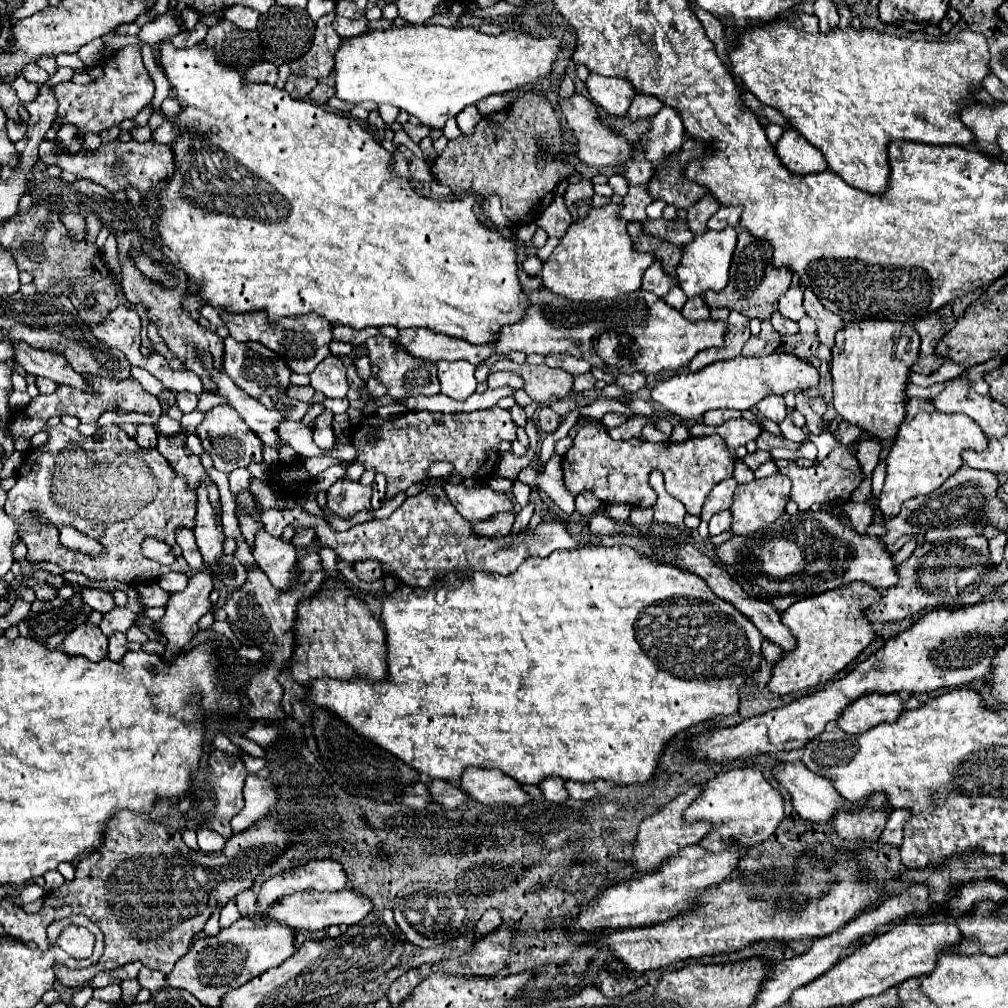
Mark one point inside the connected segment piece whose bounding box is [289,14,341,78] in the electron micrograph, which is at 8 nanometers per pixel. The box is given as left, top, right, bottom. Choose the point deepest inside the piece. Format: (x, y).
(318, 62)

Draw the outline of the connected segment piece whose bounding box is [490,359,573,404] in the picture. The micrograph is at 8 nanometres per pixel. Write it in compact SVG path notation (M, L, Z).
M505 359L496 362L490 368L490 372L507 370L517 372L525 386L523 390L531 396L533 402L545 404L551 400L559 400L569 396L573 388L573 376L561 368L549 368L549 366L533 366L533 364L516 364Z

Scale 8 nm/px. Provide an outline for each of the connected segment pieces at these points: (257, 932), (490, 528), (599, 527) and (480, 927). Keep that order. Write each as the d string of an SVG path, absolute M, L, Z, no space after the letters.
M241 918L229 928L223 928L217 936L197 938L193 948L175 964L167 976L167 986L189 990L205 1006L221 1006L227 990L233 990L257 974L279 966L295 952L295 930L281 926L279 922L253 922Z
M497 514L489 522L473 522L473 532L483 538L505 538L513 526L515 514Z
M595 514L595 516L589 520L589 526L591 526L591 532L593 532L593 534L609 534L609 532L629 532L629 534L639 534L631 524L619 524L619 522L613 522L613 520L609 520L605 514Z
M493 908L493 910L487 910L487 912L481 916L481 920L475 924L475 932L477 932L477 934L489 934L489 932L495 932L501 924L503 924L501 912Z

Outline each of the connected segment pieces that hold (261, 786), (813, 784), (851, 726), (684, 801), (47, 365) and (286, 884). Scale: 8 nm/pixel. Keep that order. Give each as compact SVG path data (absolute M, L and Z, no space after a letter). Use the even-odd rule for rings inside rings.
M247 770L247 772L249 774L245 778L245 790L243 790L245 808L237 814L237 818L233 818L230 822L235 834L247 830L255 820L263 818L263 814L267 814L269 808L277 800L277 792L275 792L273 782L265 782L263 778L253 774L253 770Z
M785 762L773 772L775 778L793 798L793 806L801 818L813 822L829 822L841 808L847 808L831 784L805 768L803 762Z
M869 694L853 702L837 720L837 726L847 734L863 734L877 724L897 722L905 712L905 700L899 694Z
M703 786L687 790L685 794L677 796L669 804L665 804L657 814L653 814L653 816L645 818L645 822L641 822L639 834L637 834L637 846L635 846L635 852L633 852L633 864L635 864L637 872L659 870L669 856L673 856L675 852L683 850L689 844L699 844L701 838L705 838L709 834L709 830L713 828L713 826L709 826L709 822L685 822L683 820L683 812L691 806L691 802L701 792L703 792Z
M9 340L13 350L15 350L15 362L19 362L27 374L33 374L33 376L45 376L53 382L59 382L59 384L67 384L67 386L73 386L77 390L81 390L81 386L85 384L83 376L73 372L69 362L59 356L59 354L53 354L53 352L43 352L43 350L35 350L35 348L29 348L25 342L21 340Z
M311 860L301 868L267 878L261 886L257 900L259 900L259 906L265 908L273 900L299 890L337 892L345 888L345 884L347 884L347 878L345 878L345 872L341 870L341 864L333 860Z

